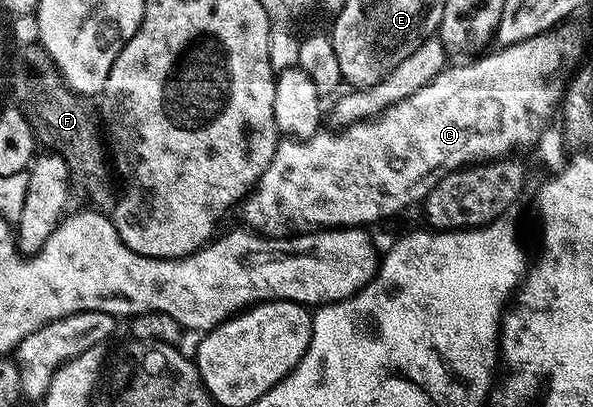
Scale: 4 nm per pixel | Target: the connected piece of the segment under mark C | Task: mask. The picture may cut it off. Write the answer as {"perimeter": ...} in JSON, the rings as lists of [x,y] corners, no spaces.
{"perimeter":[[[558,34],[528,38],[524,42],[516,42],[507,48],[493,50],[494,52],[488,56],[482,56],[479,60],[472,61],[471,64],[462,64],[459,68],[447,67],[445,71],[432,78],[426,86],[421,87],[416,93],[392,106],[388,106],[378,116],[369,120],[362,120],[337,130],[319,130],[315,136],[307,140],[283,139],[274,152],[268,170],[264,170],[264,174],[258,179],[256,187],[245,197],[244,203],[241,205],[241,208],[243,207],[242,216],[246,219],[244,221],[245,227],[263,236],[285,238],[287,236],[297,236],[303,232],[328,228],[370,226],[366,224],[374,224],[377,220],[386,220],[389,216],[394,216],[397,212],[412,207],[417,200],[418,203],[425,201],[426,195],[434,189],[436,182],[443,180],[450,172],[456,172],[459,168],[473,166],[479,162],[509,157],[511,154],[517,153],[514,152],[517,148],[533,149],[538,143],[541,132],[552,124],[555,119],[553,116],[556,116],[560,108],[560,91],[558,92],[557,86],[554,85],[554,75],[561,70],[561,64],[566,60],[566,44],[560,37],[554,35]]]}

